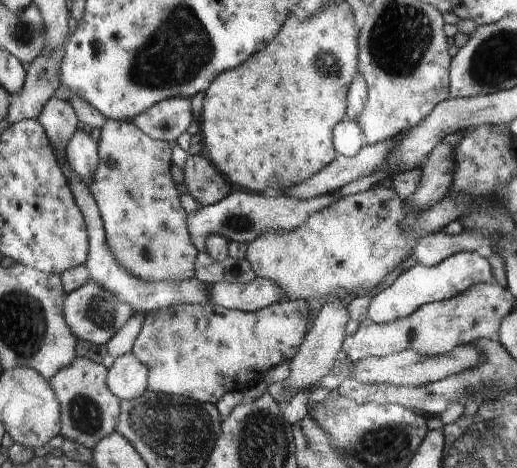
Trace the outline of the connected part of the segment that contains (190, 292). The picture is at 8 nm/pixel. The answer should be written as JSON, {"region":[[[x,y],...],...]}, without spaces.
{"region":[[[60,148],[56,151],[56,156],[59,166],[67,175],[73,195],[76,197],[76,202],[84,212],[85,222],[88,224],[89,257],[84,265],[89,273],[90,282],[100,284],[102,287],[110,290],[114,295],[120,296],[123,300],[126,300],[134,307],[134,313],[147,313],[159,310],[160,308],[169,308],[184,304],[206,305],[209,303],[209,287],[203,284],[197,277],[177,282],[147,282],[138,279],[134,274],[128,273],[126,270],[120,269],[120,266],[115,262],[115,259],[112,257],[106,245],[102,216],[100,215],[92,192],[79,178],[79,175],[75,174],[69,168],[67,159],[65,158],[65,149],[63,150]]]}

